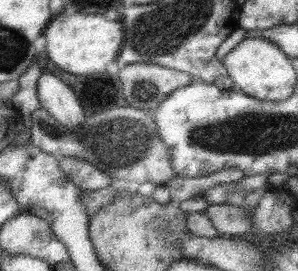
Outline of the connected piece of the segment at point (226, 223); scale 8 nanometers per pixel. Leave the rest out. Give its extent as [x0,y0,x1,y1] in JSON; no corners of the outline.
[203,205,252,237]

